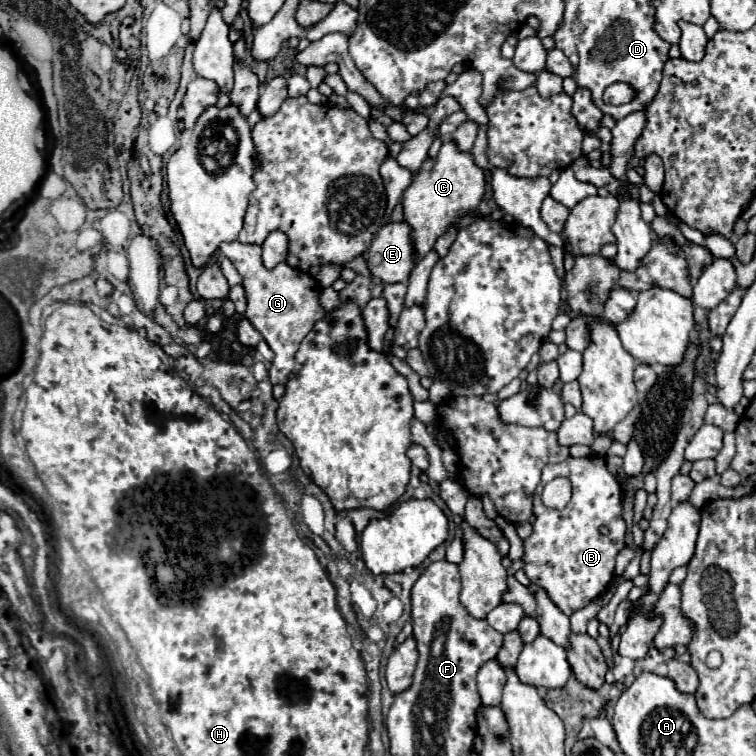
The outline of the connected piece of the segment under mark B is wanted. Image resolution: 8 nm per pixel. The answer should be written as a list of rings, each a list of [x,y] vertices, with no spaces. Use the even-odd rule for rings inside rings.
[[[567,458],[565,462],[545,466],[543,478],[533,494],[533,506],[537,520],[533,522],[533,534],[525,540],[523,570],[533,584],[547,592],[547,596],[559,606],[559,610],[563,610],[563,614],[571,616],[593,602],[611,584],[615,574],[615,556],[621,548],[625,548],[621,484],[607,470],[603,458]],[[557,476],[571,480],[573,496],[563,510],[547,508],[541,502],[543,486]],[[601,526],[605,526],[609,532],[601,534]]]

